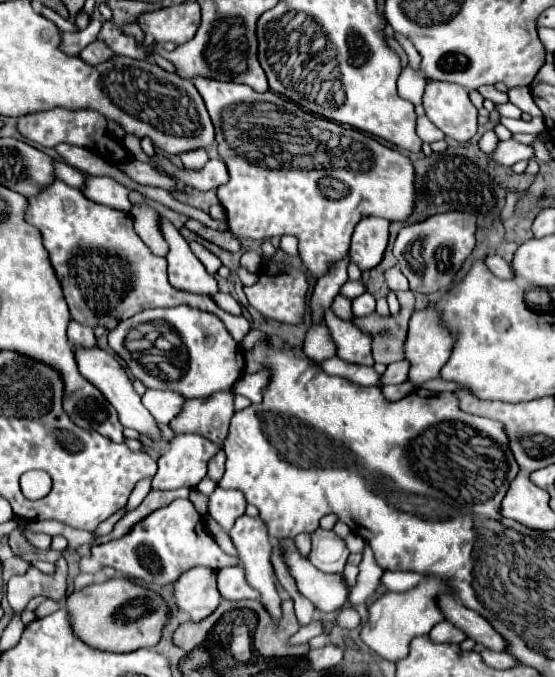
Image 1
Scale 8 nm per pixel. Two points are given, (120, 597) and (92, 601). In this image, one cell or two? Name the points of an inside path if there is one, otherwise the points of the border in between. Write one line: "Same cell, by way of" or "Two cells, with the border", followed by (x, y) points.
Same cell, by way of (93, 605)

